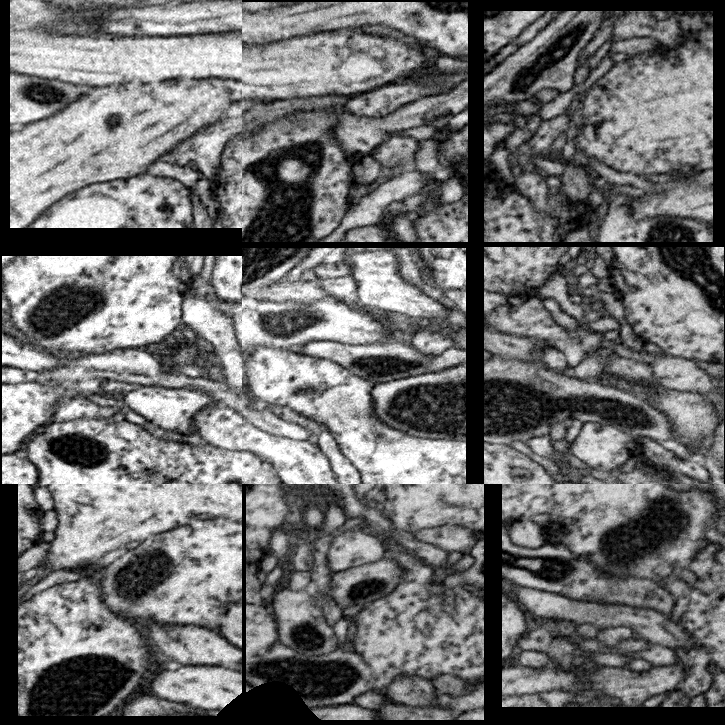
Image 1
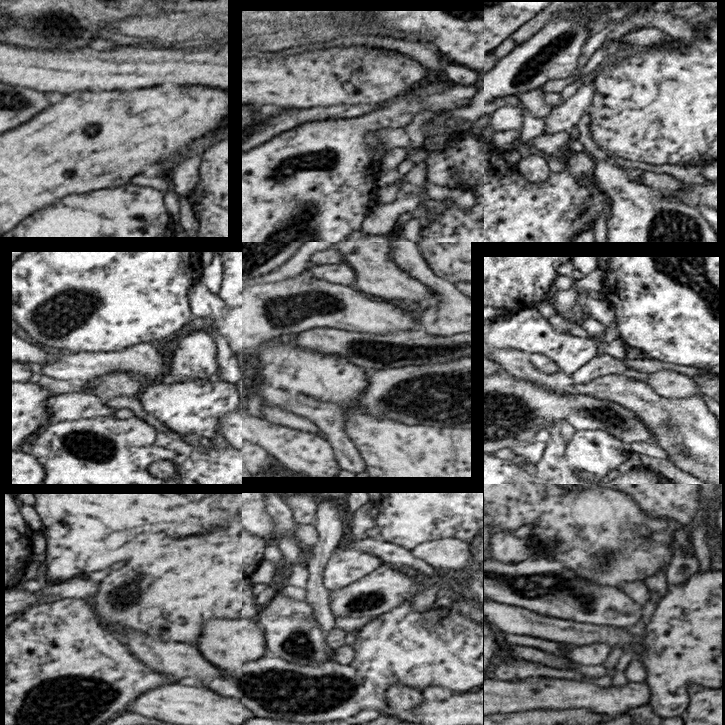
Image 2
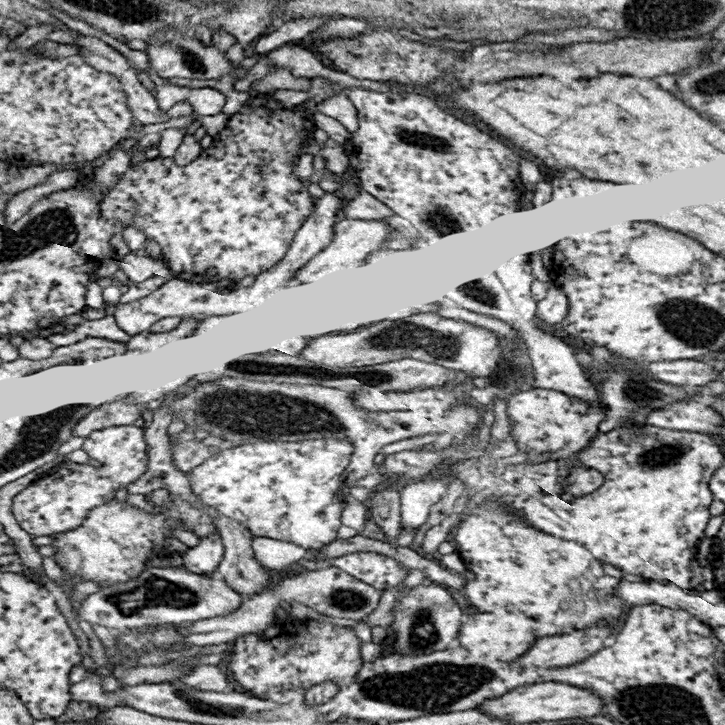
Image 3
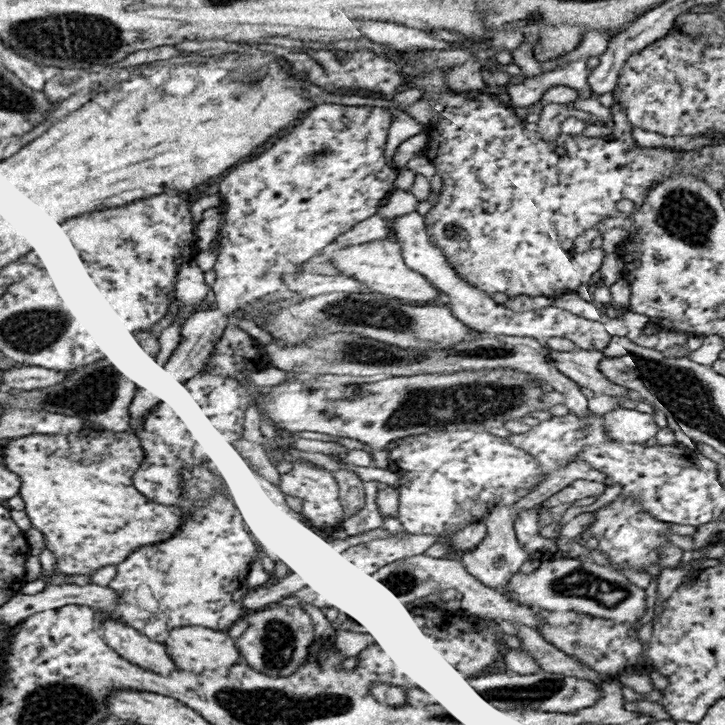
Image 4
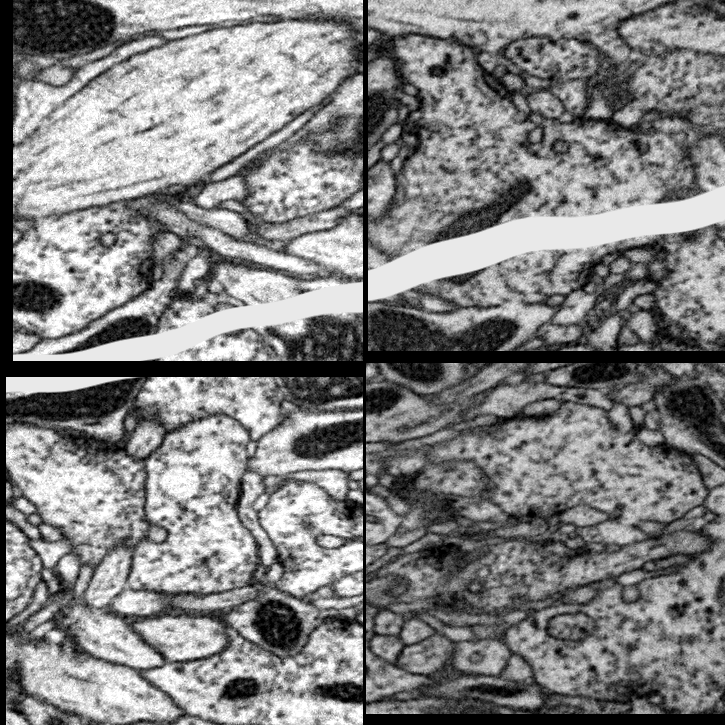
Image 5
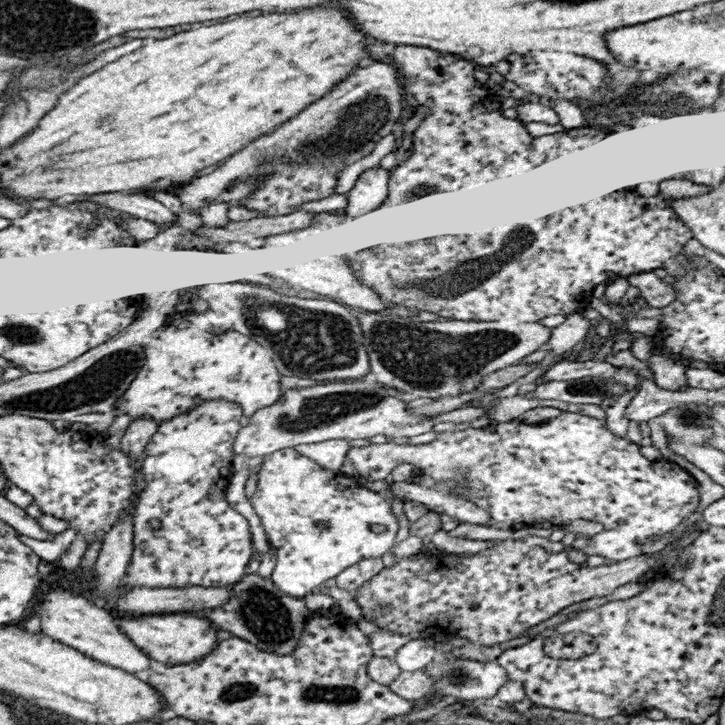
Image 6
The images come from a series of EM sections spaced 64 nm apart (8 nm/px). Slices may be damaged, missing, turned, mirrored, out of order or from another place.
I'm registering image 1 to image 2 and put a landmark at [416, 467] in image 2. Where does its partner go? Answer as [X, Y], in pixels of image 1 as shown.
[411, 480]

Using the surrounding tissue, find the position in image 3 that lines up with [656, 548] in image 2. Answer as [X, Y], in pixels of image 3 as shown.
[58, 554]

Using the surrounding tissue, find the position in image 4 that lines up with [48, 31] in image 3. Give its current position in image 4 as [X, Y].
[694, 4]

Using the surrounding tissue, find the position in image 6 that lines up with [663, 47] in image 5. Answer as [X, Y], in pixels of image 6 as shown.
[658, 60]

